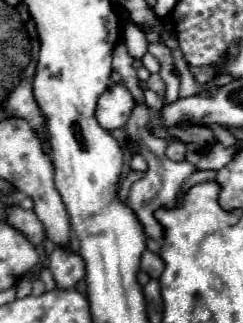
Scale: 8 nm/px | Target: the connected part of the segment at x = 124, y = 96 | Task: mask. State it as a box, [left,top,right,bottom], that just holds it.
[96,85,134,131]

